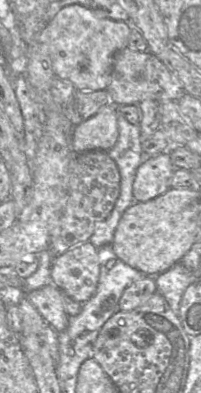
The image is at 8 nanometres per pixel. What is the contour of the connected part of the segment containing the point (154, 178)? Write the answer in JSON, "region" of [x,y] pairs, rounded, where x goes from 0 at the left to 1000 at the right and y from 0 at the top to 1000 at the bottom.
{"region":[[[841,387],[721,405],[687,425],[662,463],[672,514],[731,514],[831,489],[876,430]]]}

